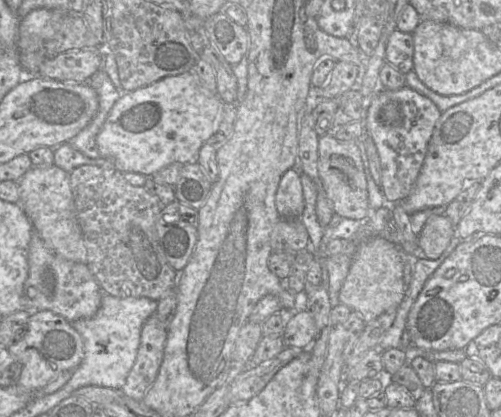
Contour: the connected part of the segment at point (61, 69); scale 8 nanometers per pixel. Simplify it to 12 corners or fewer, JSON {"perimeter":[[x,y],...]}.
{"perimeter":[[95,49],[46,59],[37,76],[87,83],[102,68]]}

